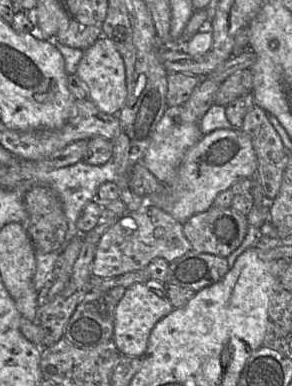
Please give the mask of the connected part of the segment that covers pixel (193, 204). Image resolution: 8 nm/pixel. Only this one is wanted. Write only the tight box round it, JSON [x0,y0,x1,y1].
[148,129,257,224]

